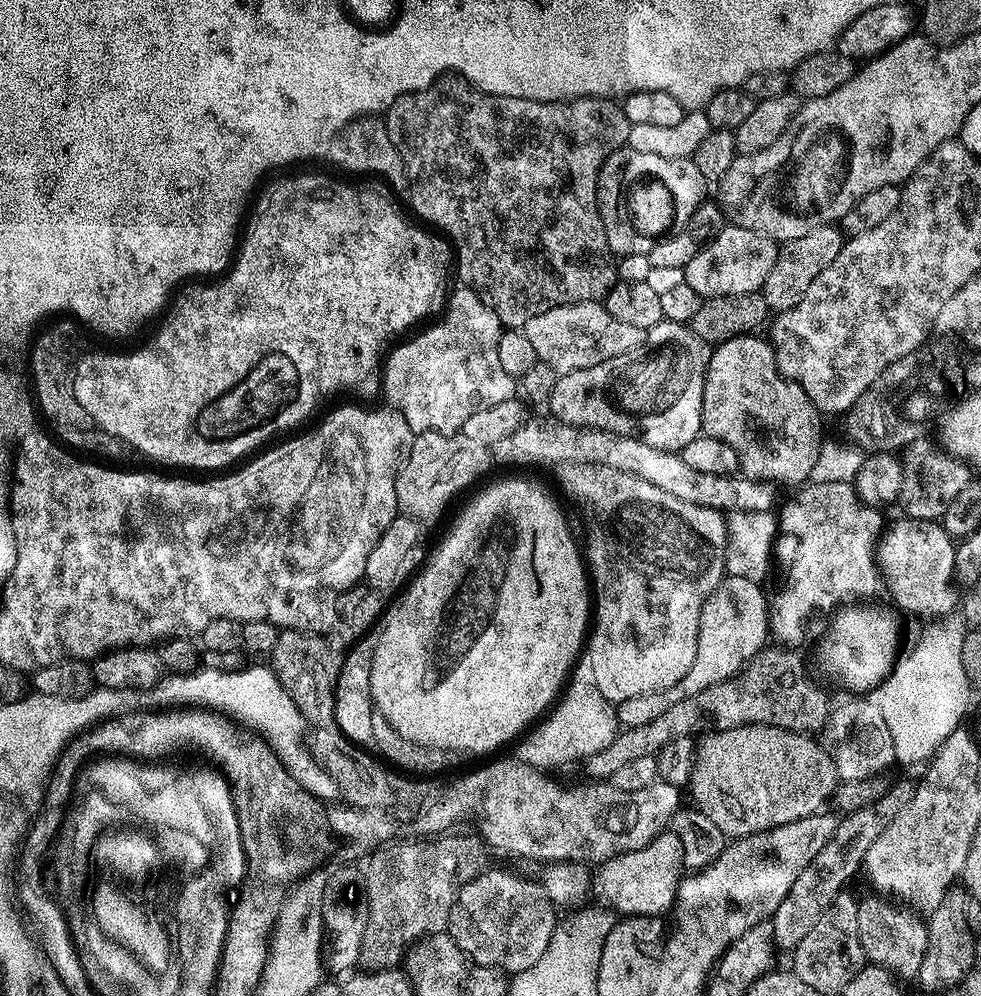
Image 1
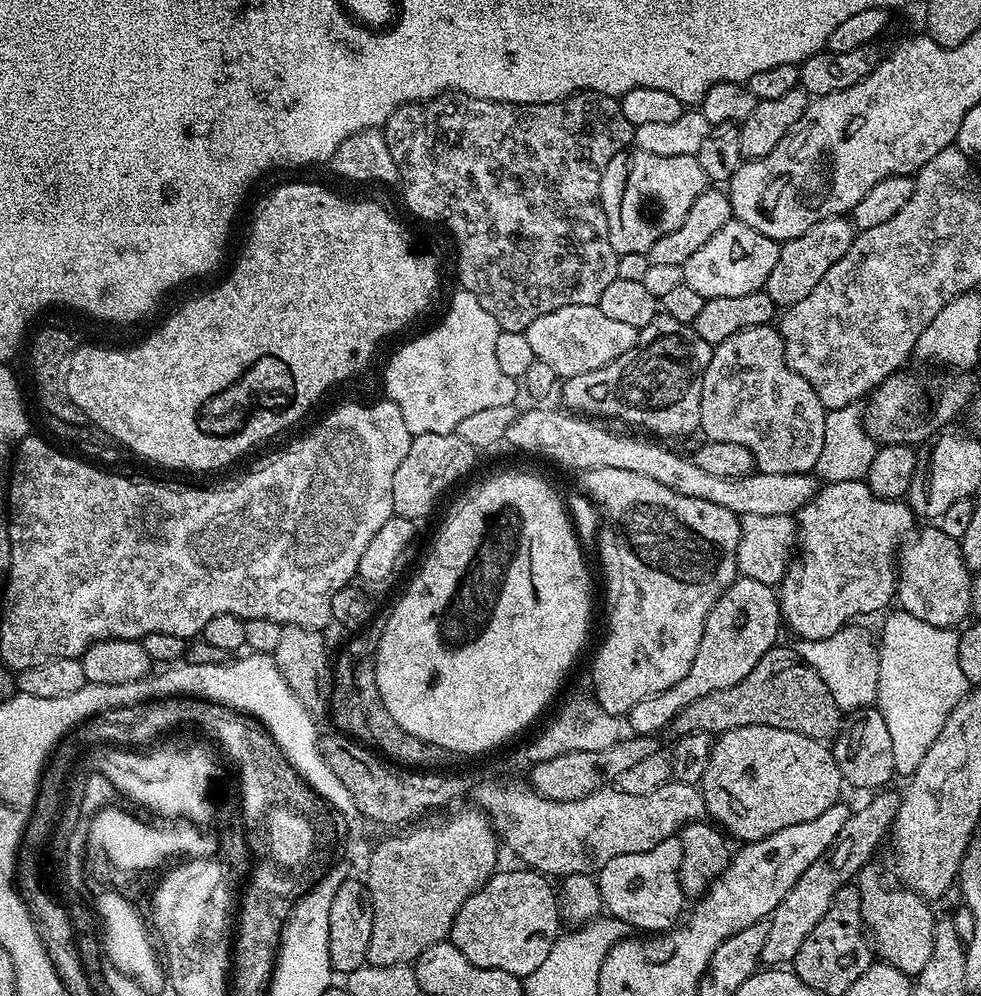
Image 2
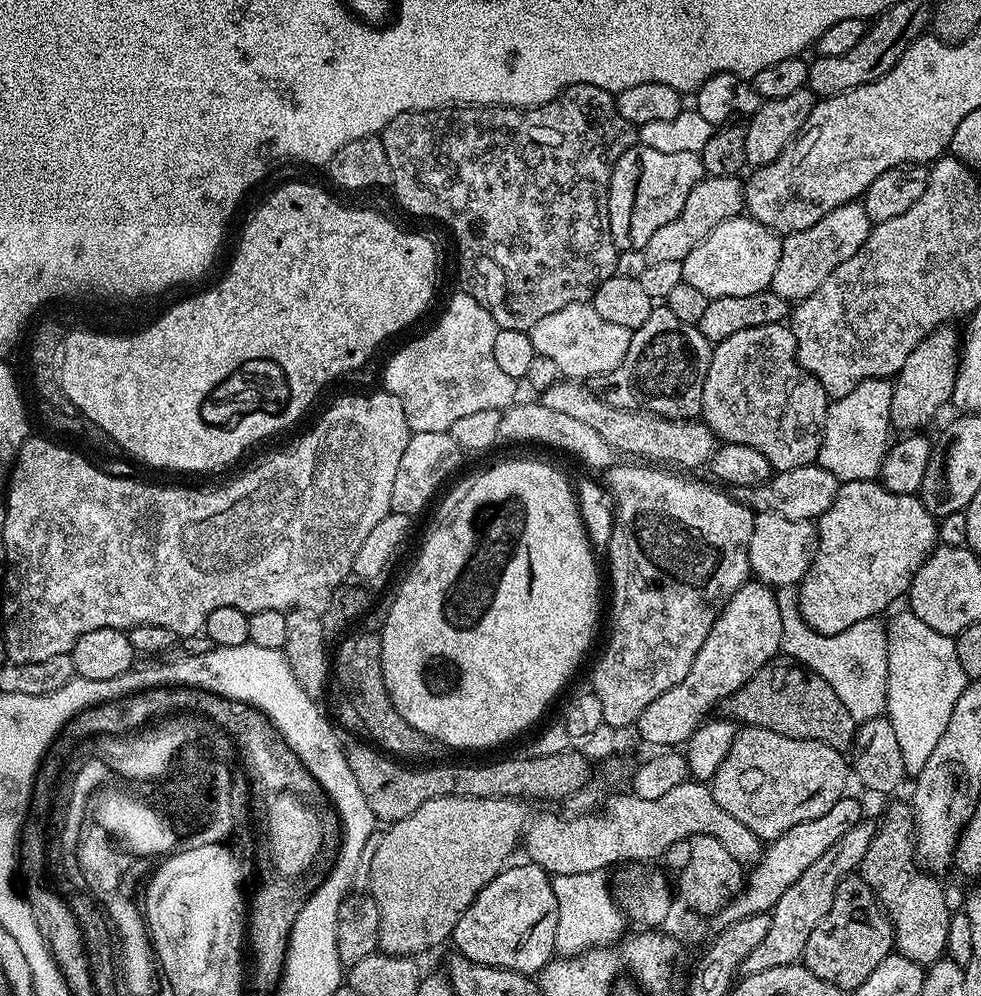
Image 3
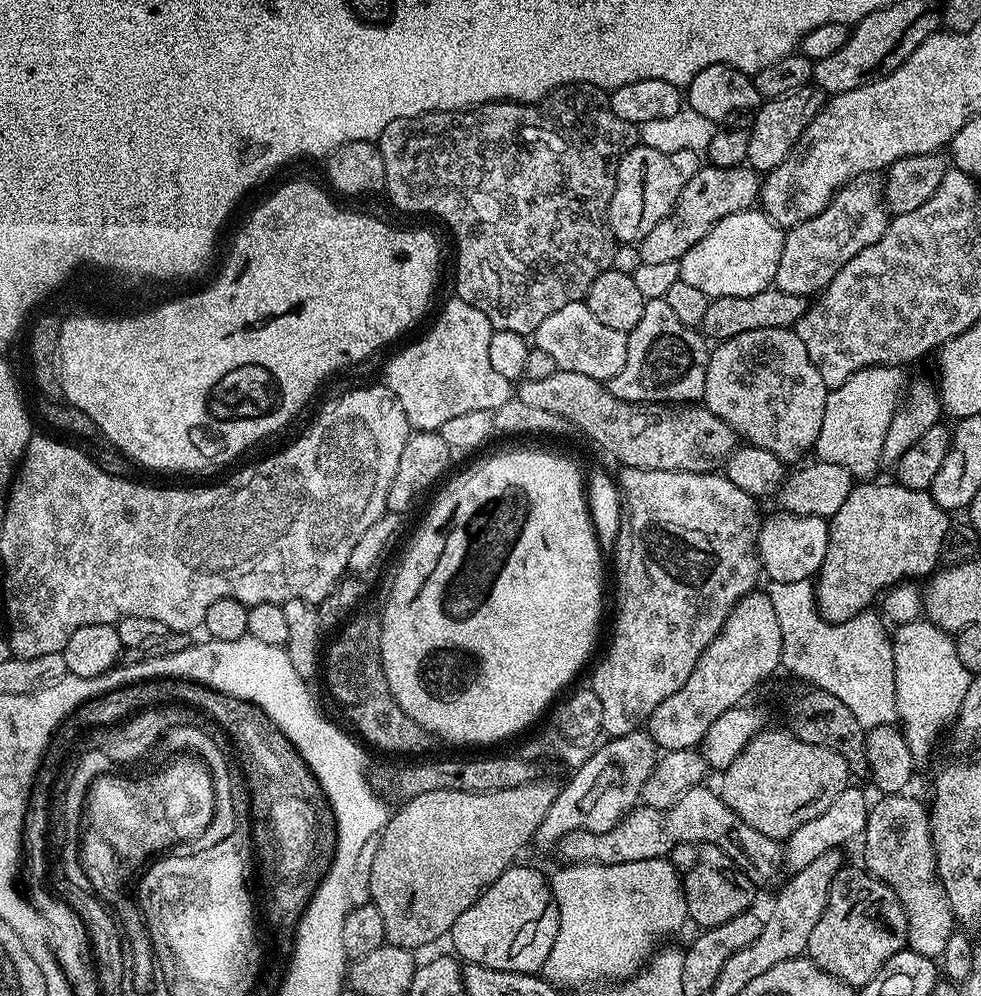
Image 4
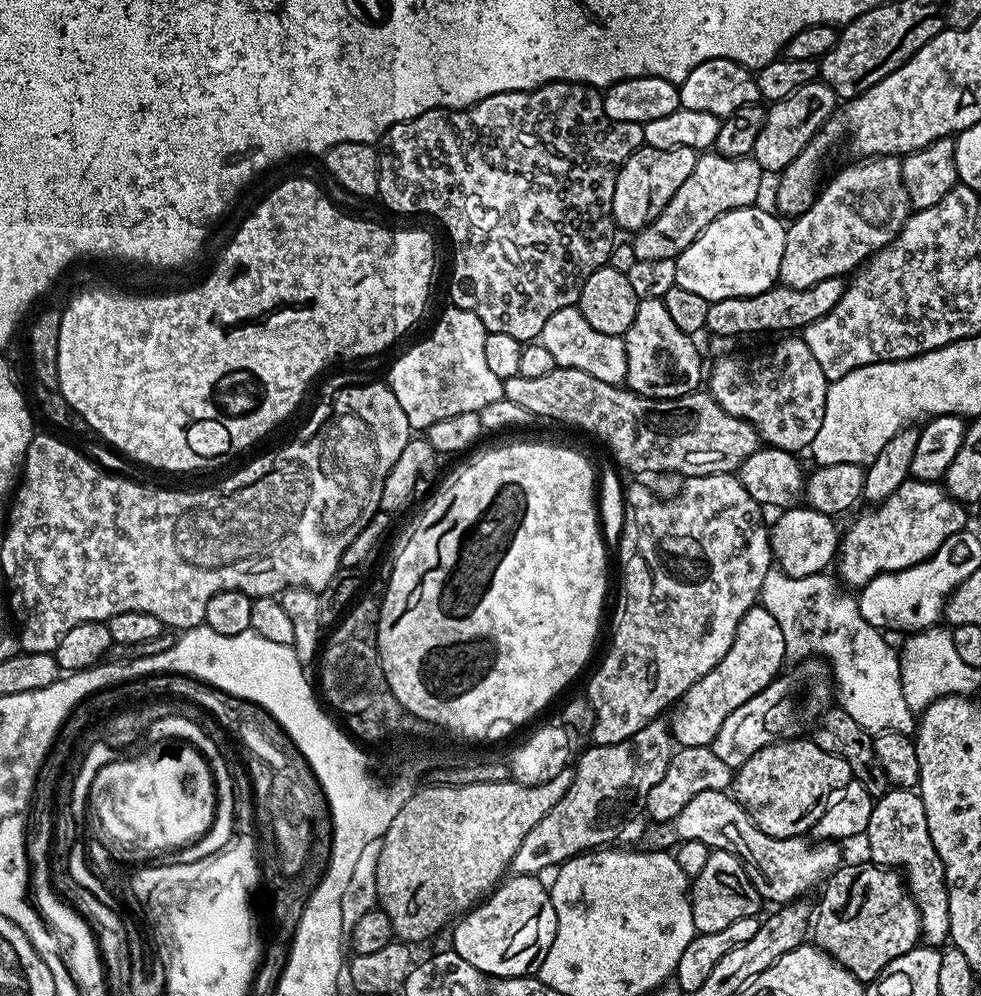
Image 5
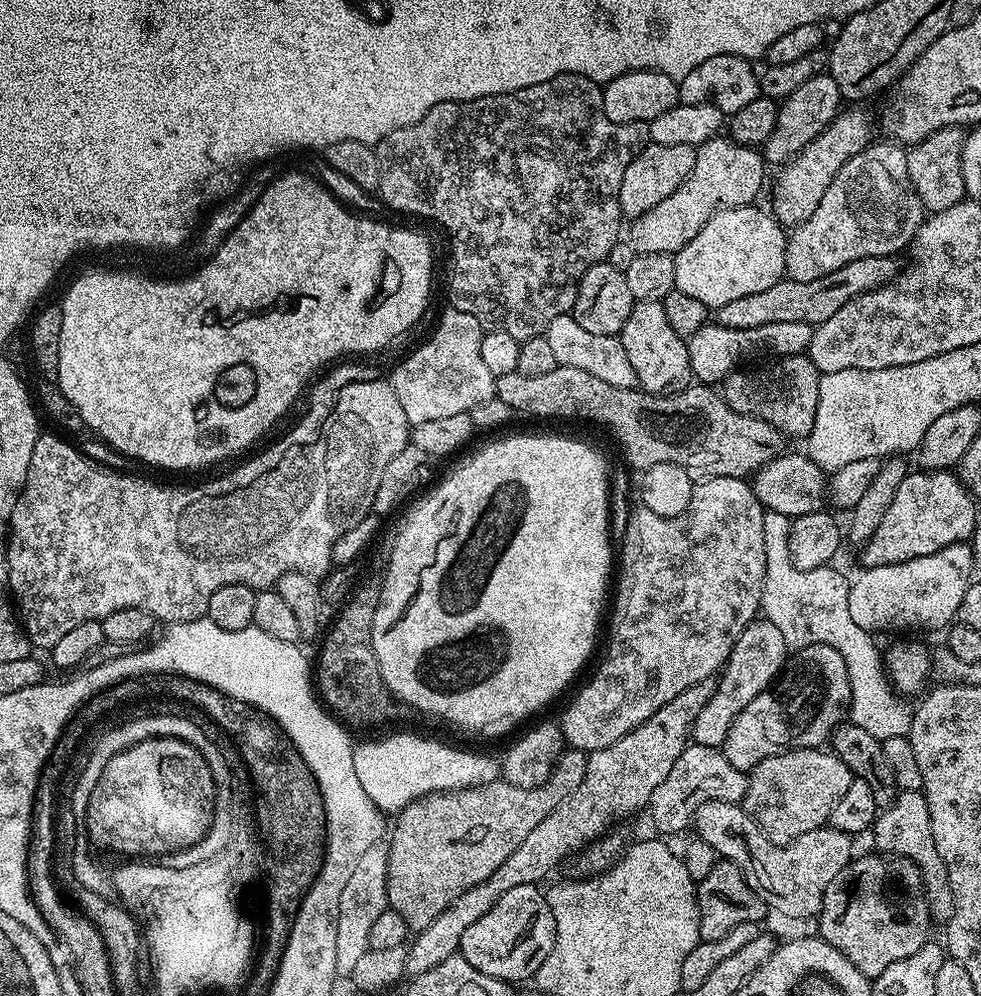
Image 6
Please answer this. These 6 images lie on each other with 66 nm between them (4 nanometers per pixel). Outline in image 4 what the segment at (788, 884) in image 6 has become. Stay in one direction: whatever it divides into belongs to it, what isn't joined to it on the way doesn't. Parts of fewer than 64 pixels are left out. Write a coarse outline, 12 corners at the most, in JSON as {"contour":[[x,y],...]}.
{"contour":[[708,786],[636,806],[605,833],[572,832],[561,861],[659,860],[718,846],[757,886],[782,872],[781,841],[746,826]]}

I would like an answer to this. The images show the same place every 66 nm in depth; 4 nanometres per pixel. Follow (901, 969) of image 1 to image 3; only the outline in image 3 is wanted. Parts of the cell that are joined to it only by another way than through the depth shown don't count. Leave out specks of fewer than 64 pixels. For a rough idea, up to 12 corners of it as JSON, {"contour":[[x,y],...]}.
{"contour":[[890,805],[858,875],[895,951],[931,966],[952,912],[917,861],[911,807]]}

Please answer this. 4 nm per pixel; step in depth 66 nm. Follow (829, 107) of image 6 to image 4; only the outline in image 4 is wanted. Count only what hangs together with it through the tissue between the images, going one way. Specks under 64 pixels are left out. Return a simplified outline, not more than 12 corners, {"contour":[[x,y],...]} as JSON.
{"contour":[[821,88],[764,100],[748,128],[747,167],[775,170],[824,108]]}

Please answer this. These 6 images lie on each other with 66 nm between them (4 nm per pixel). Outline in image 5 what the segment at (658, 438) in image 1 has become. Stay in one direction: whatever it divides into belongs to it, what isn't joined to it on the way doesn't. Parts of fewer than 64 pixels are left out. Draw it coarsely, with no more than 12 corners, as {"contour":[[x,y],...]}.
{"contour":[[663,299],[640,300],[623,335],[624,384],[669,400],[697,391],[696,340]]}

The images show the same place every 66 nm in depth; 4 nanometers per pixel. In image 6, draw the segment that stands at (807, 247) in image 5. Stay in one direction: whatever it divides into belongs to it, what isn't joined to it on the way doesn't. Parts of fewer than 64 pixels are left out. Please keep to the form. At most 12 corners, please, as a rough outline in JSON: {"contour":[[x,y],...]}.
{"contour":[[873,142],[791,229],[787,279],[895,257],[926,209],[908,152]]}

